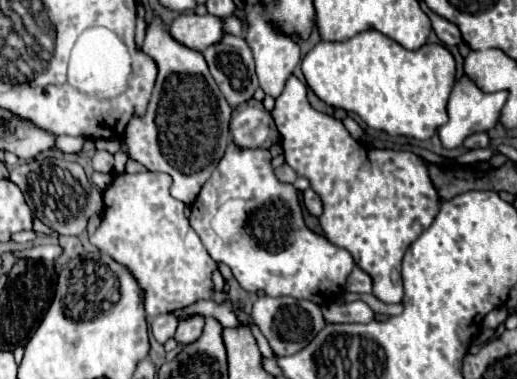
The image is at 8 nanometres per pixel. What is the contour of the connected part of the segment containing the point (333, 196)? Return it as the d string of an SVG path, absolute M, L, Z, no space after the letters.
M297 76L287 78L283 92L275 98L275 108L271 116L281 136L285 162L297 172L297 176L309 180L311 188L323 202L323 214L319 216L319 224L327 240L339 248L345 248L353 256L355 264L371 276L373 294L381 302L387 304L401 302L403 300L403 282L401 282L403 254L417 240L417 236L433 224L441 204L441 198L431 182L425 160L405 150L365 148L347 132L341 120L311 108L307 100L307 88Z

